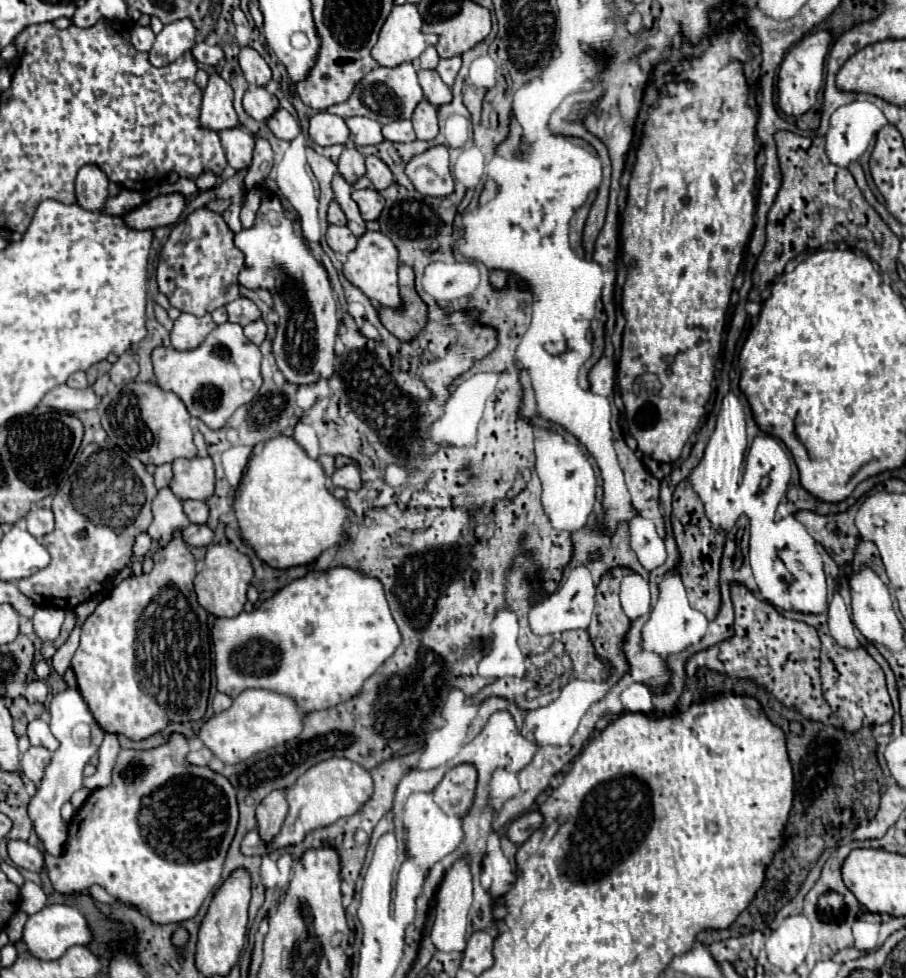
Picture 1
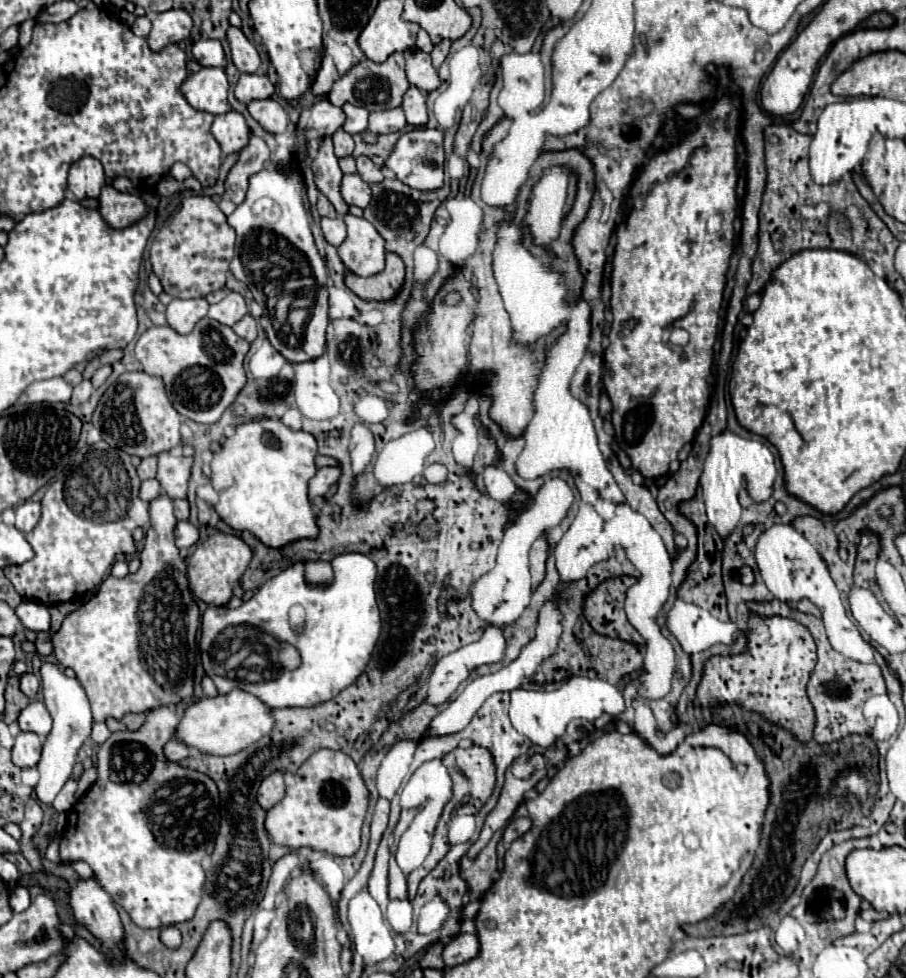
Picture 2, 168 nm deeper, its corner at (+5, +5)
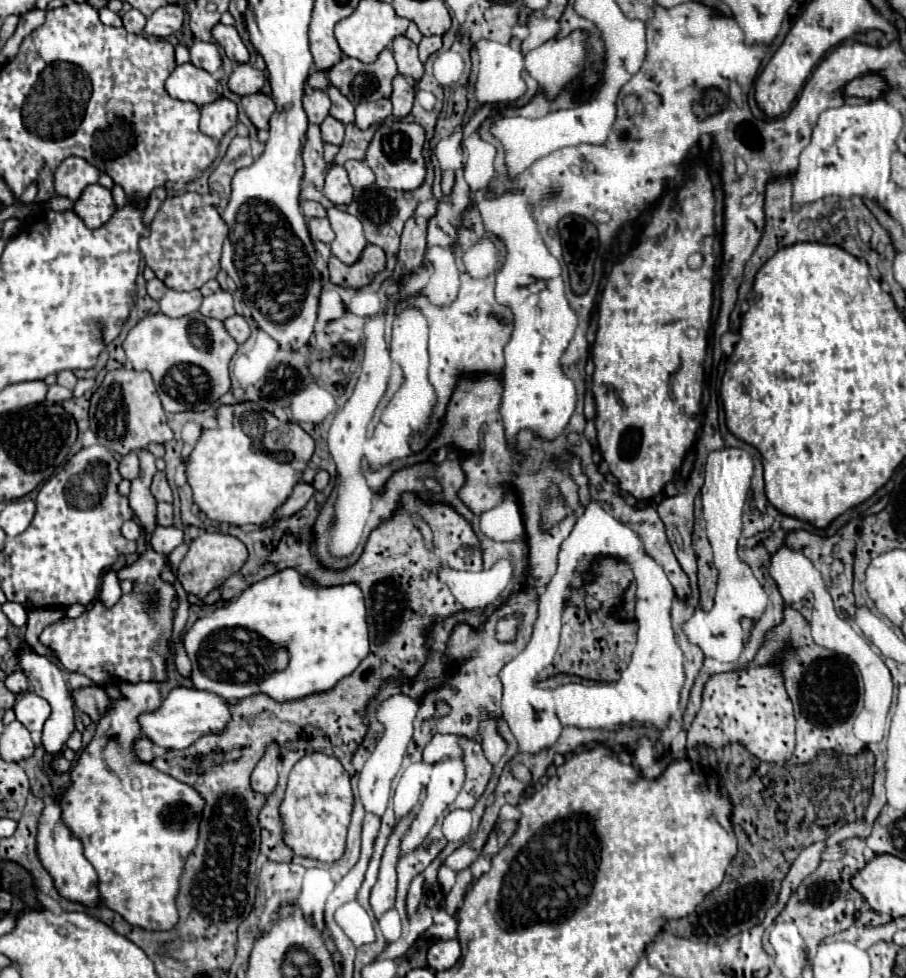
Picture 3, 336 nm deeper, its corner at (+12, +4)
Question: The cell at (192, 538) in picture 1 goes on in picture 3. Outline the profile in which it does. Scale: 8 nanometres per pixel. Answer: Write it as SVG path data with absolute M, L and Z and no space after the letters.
M168 526L168 528L154 528L152 536L150 536L150 546L160 552L160 554L170 554L178 544L182 544L184 540L184 534L182 530L174 528L174 526Z

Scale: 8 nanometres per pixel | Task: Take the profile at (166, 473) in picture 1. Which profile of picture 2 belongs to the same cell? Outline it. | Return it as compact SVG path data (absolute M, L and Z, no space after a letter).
M147 457L141 461L141 465L137 467L137 475L139 479L153 479L157 473L157 457Z

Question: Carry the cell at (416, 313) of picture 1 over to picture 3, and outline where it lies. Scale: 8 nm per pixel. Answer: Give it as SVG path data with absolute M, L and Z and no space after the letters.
M368 244L354 264L344 264L336 256L330 256L328 260L330 266L330 280L338 286L350 286L350 288L360 288L366 286L376 272L384 270L386 258L384 250L380 246Z

